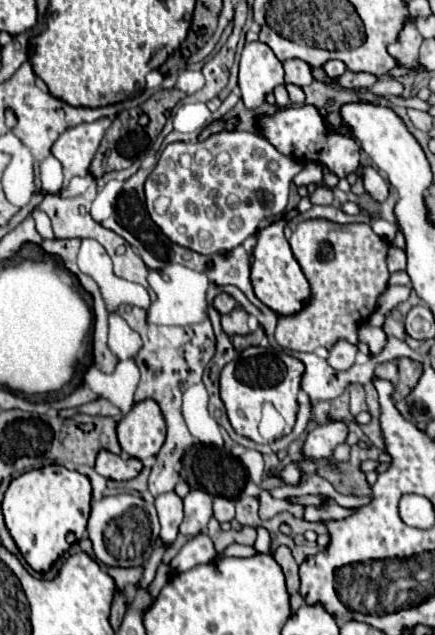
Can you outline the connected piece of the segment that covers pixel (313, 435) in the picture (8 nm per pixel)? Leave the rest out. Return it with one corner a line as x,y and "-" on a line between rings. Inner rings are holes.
327,418
323,424
315,426
307,434
305,442
301,444
301,454
311,462
321,462
321,460
329,462
335,446
343,444
345,438
347,438
347,424
341,420

